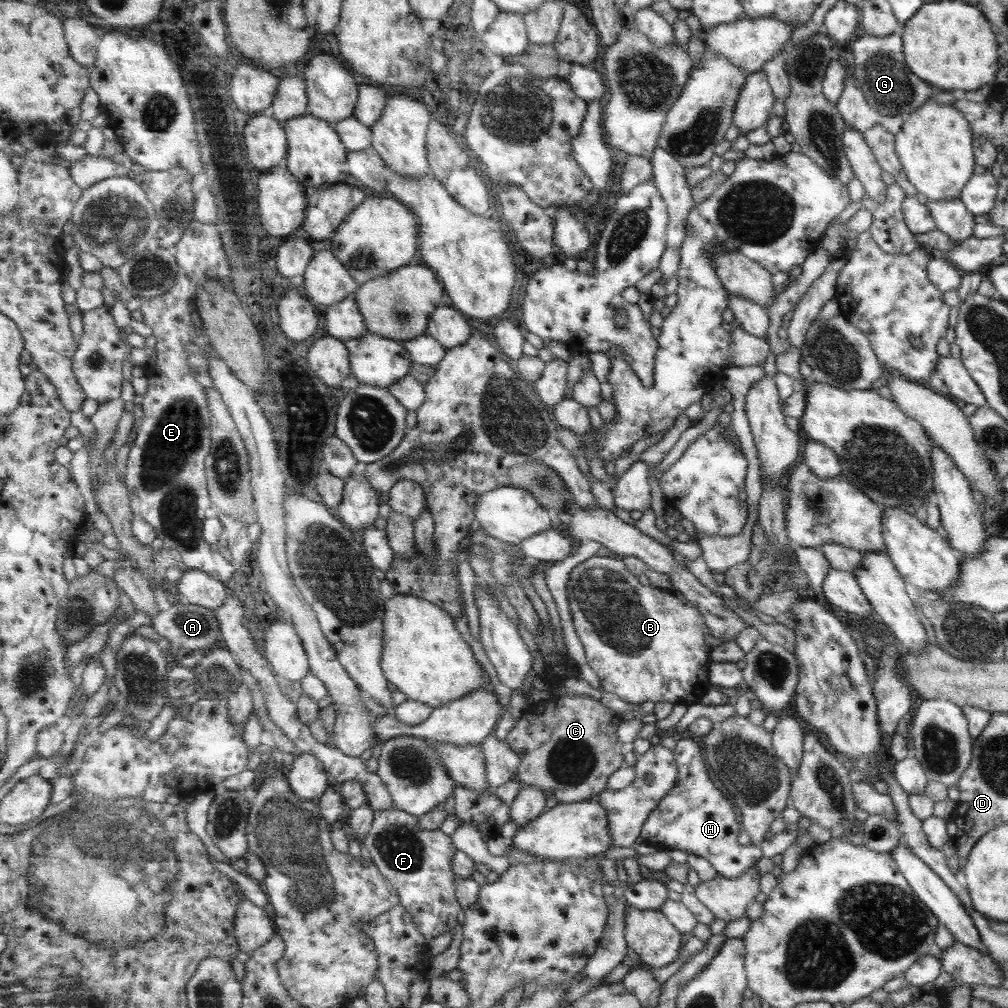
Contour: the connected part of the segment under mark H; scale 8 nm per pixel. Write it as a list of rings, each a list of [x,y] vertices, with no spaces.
[[[701,738],[679,739],[672,750],[679,768],[676,785],[661,800],[642,826],[642,838],[647,843],[665,849],[687,850],[705,858],[715,872],[725,878],[735,878],[762,856],[758,846],[737,844],[737,814],[729,799],[723,798],[711,779]]]

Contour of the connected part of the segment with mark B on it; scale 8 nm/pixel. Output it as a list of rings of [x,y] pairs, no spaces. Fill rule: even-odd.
[[[593,556],[569,573],[567,599],[576,635],[584,647],[586,662],[600,679],[601,687],[633,704],[661,701],[692,705],[699,703],[711,686],[711,648],[705,644],[709,626],[699,609],[689,600],[682,602],[671,589],[645,586],[638,576],[615,556]]]

